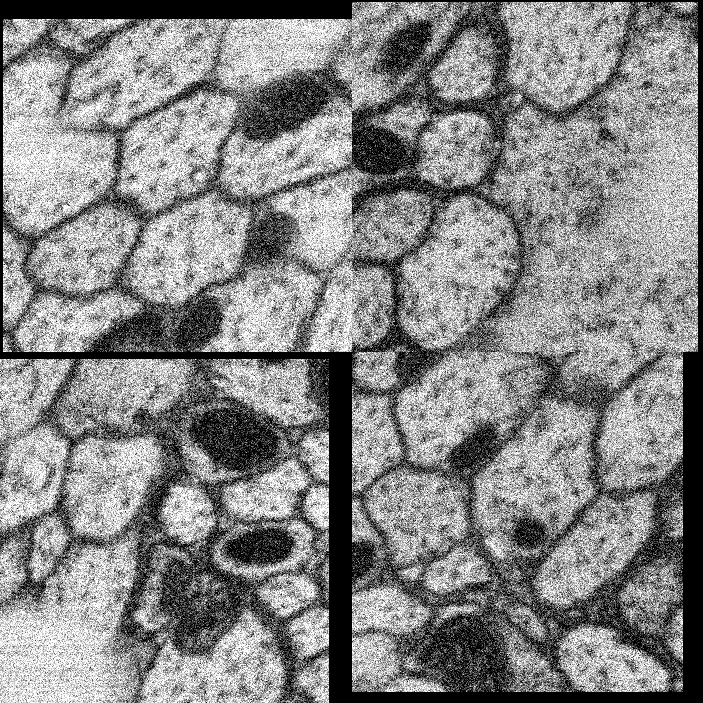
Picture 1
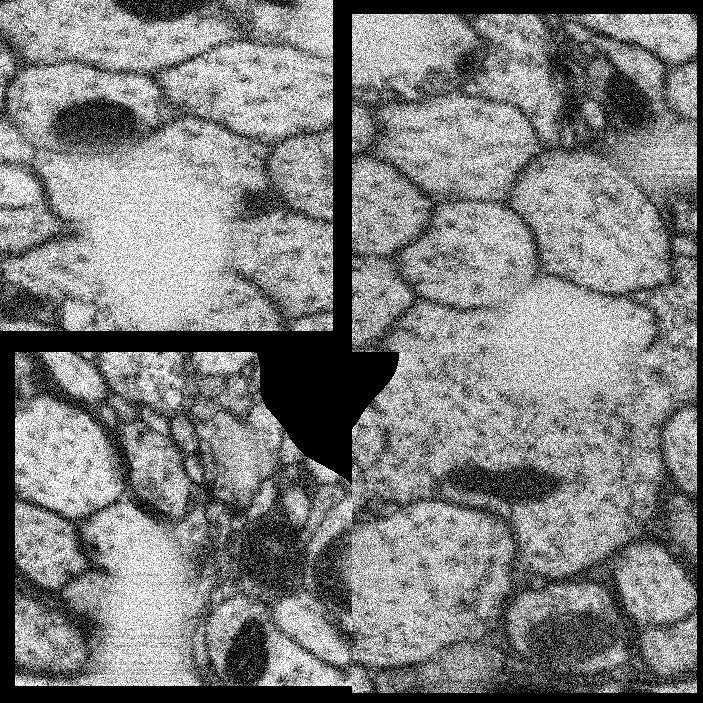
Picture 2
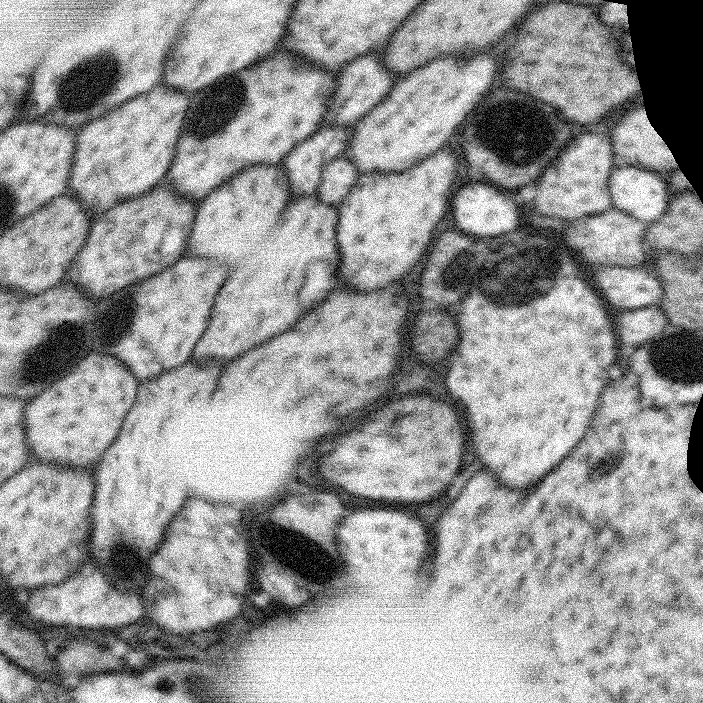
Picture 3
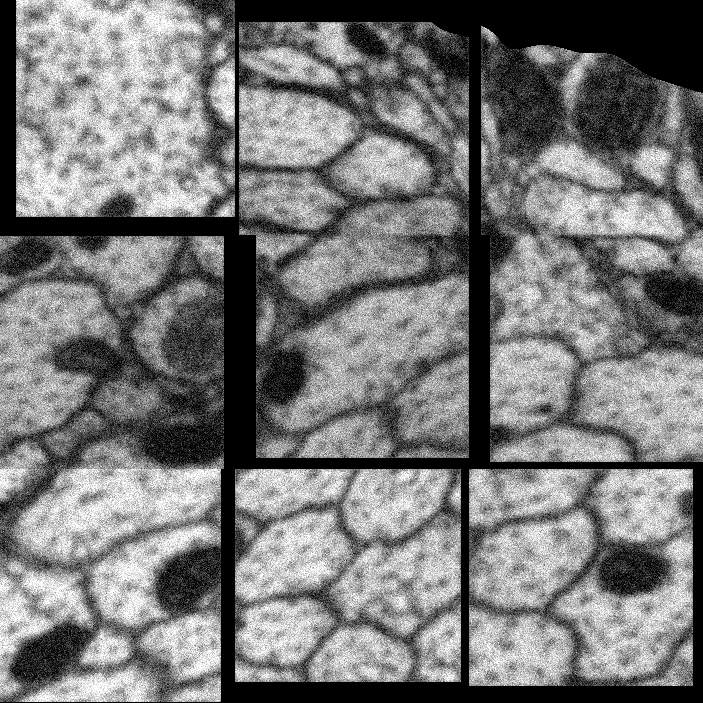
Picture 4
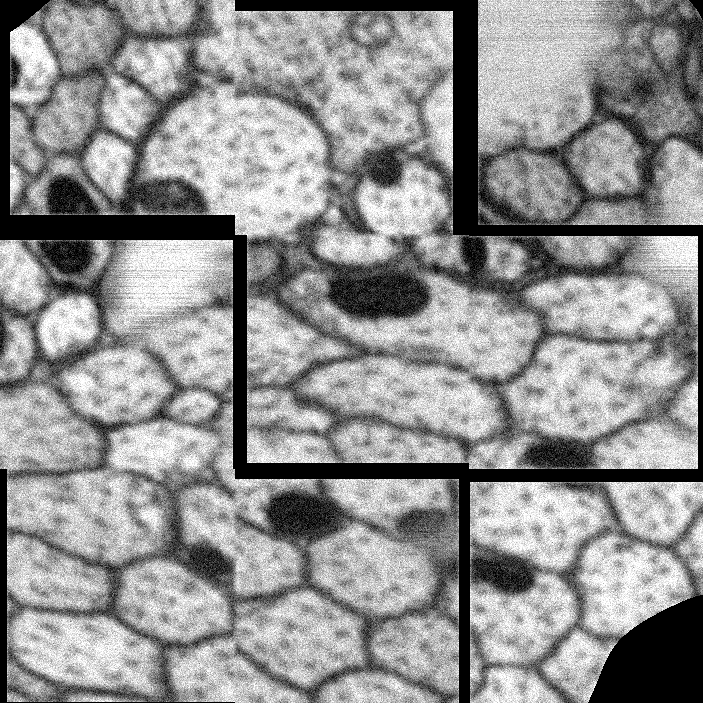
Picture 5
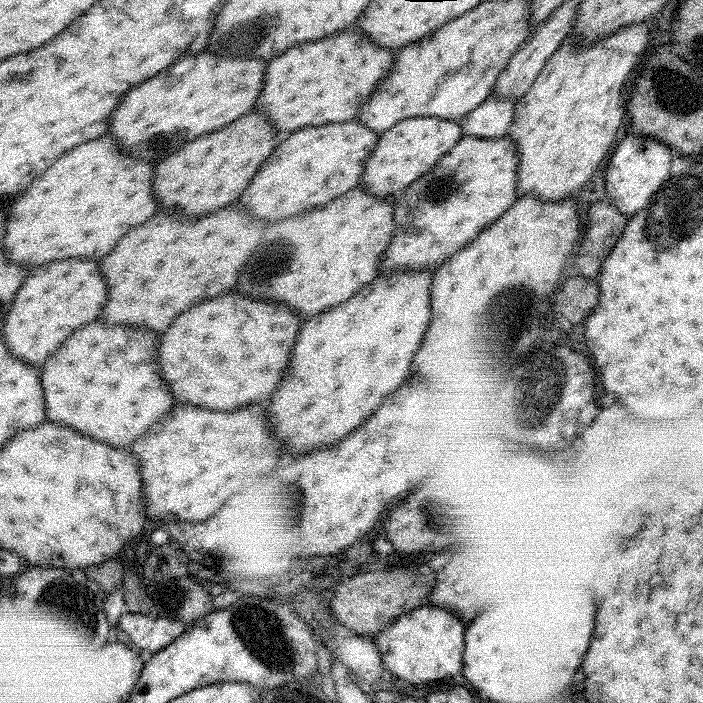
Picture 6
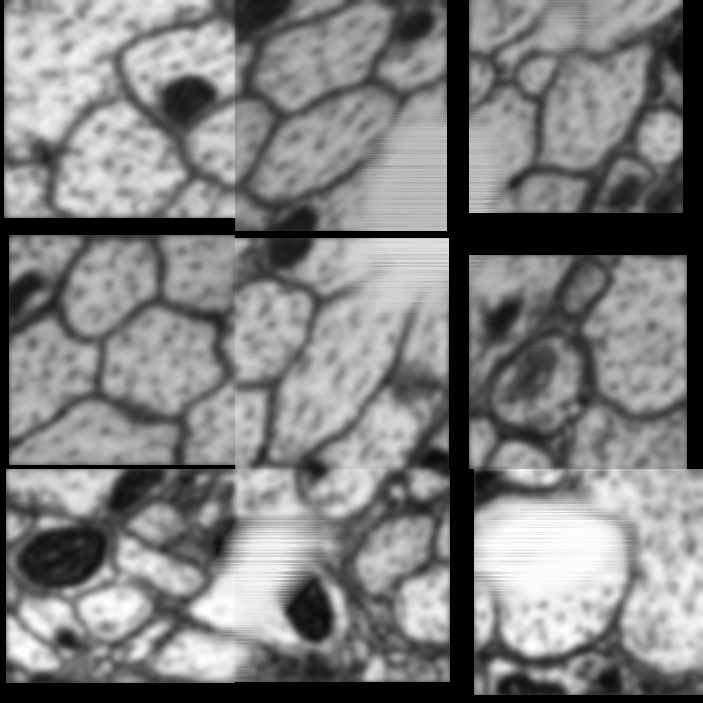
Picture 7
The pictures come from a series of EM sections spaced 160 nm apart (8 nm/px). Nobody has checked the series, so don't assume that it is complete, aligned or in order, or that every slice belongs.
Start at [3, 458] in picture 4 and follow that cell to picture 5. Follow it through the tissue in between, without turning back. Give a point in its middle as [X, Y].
[69, 325]

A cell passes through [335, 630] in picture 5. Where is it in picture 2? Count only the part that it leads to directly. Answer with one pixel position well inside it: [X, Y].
[36, 281]

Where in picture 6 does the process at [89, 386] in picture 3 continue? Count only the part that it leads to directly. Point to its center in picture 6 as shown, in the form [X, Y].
[220, 359]

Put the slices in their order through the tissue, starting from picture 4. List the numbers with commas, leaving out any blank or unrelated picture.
4, 2, 6, 7, 3, 1, 5

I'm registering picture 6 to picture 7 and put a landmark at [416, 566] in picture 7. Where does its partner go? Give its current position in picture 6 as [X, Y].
[394, 620]

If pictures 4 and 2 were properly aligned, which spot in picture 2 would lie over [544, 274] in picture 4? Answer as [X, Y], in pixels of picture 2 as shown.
[513, 43]

